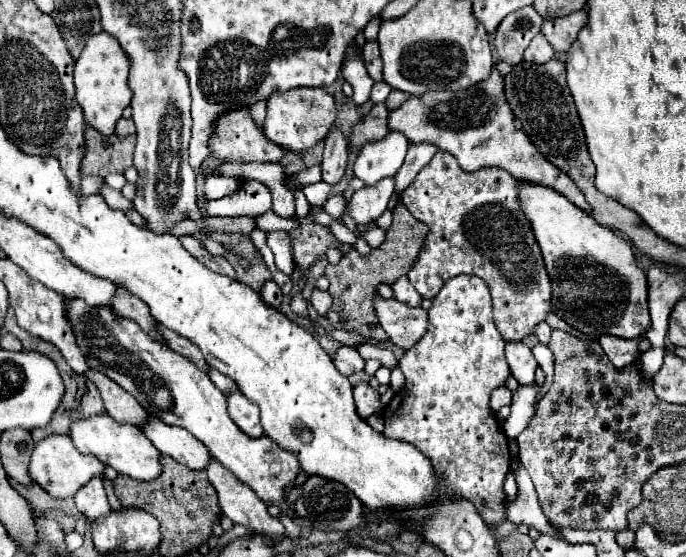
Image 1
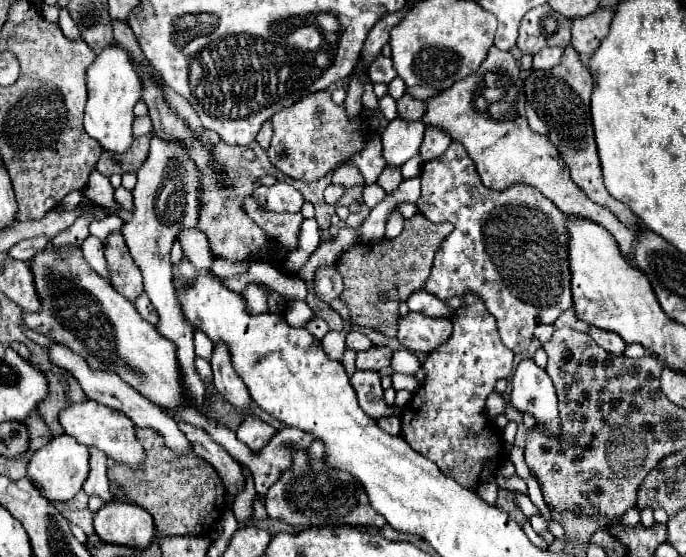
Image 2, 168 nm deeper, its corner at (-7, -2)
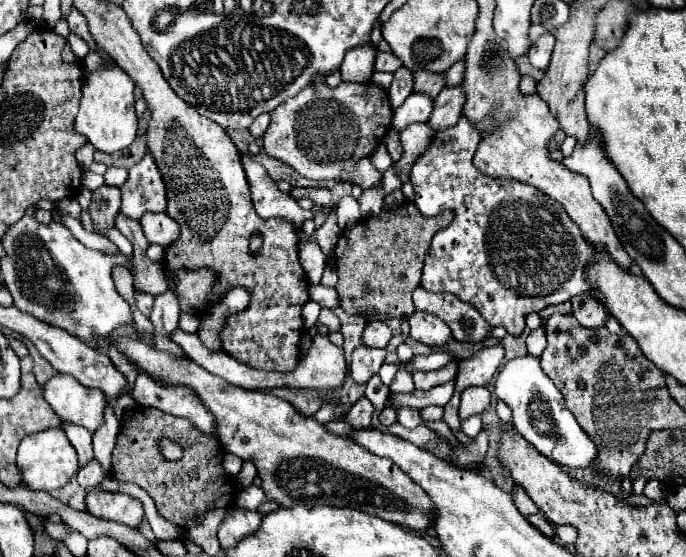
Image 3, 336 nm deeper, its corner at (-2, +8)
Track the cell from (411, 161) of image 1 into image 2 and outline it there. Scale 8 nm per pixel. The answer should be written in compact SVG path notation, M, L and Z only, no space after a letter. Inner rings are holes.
M426 130L424 142L420 146L420 158L422 158L422 162L430 162L430 160L438 158L440 154L444 154L444 150L450 146L450 142L452 140L442 130Z

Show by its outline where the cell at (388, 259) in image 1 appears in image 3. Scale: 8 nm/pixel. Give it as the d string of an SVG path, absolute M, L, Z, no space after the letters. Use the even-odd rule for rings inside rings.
M403 202L395 210L381 210L377 216L361 218L353 228L343 230L335 246L335 262L339 272L337 292L347 314L375 312L387 316L411 316L415 312L411 294L419 286L421 268L429 250L431 238L447 228L453 212L445 210L439 216L423 216L413 202Z

